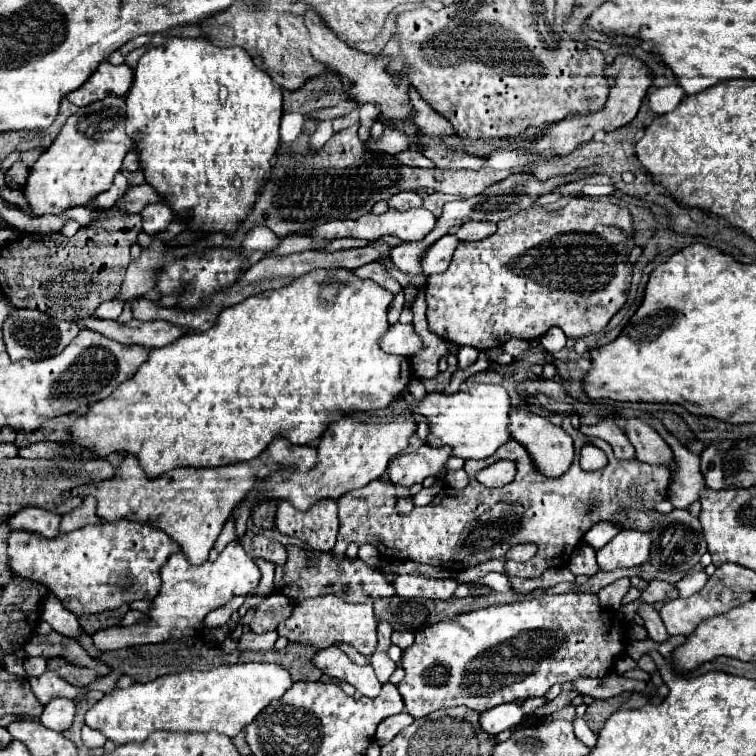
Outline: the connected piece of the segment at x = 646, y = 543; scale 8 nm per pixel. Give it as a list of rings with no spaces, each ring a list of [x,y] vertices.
[[[622,529],[608,545],[598,551],[598,567],[614,571],[618,567],[636,567],[648,561],[652,539],[644,531]]]

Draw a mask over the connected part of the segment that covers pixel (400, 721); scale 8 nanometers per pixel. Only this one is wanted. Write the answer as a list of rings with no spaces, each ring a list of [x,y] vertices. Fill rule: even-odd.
[[[398,713],[394,717],[388,717],[384,719],[380,725],[378,725],[378,731],[376,731],[376,741],[392,741],[396,733],[400,733],[406,725],[410,725],[414,719],[408,715],[408,713]]]

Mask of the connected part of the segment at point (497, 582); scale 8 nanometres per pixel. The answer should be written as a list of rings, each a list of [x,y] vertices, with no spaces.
[[[488,573],[478,583],[488,585],[492,591],[498,591],[498,593],[506,593],[506,591],[512,589],[512,583],[510,583],[508,575],[504,575],[504,573]]]

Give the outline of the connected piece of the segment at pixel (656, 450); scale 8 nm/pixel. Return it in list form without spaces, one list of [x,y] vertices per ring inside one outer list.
[[[630,417],[630,419],[626,419],[624,433],[628,435],[630,443],[634,445],[638,461],[652,463],[652,465],[662,465],[664,463],[670,469],[674,469],[672,449],[648,423],[644,423],[638,417]]]

